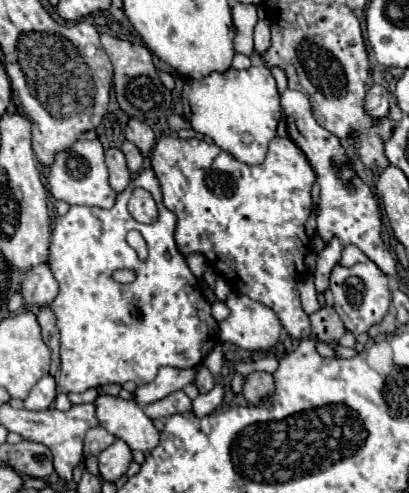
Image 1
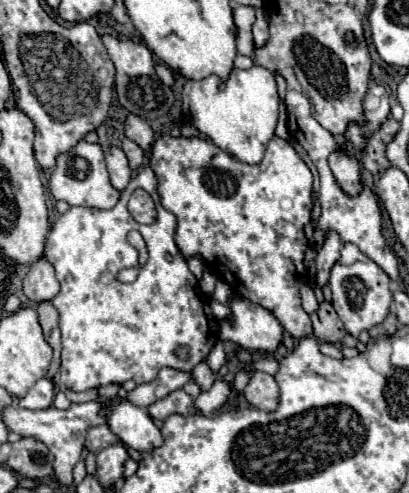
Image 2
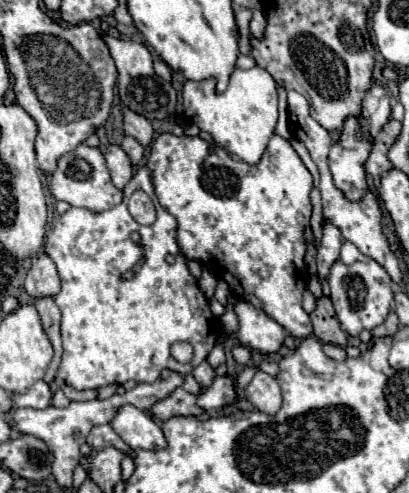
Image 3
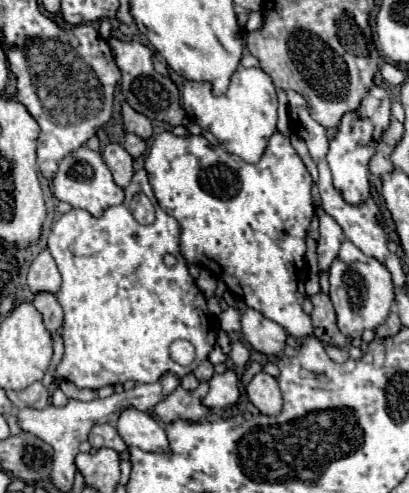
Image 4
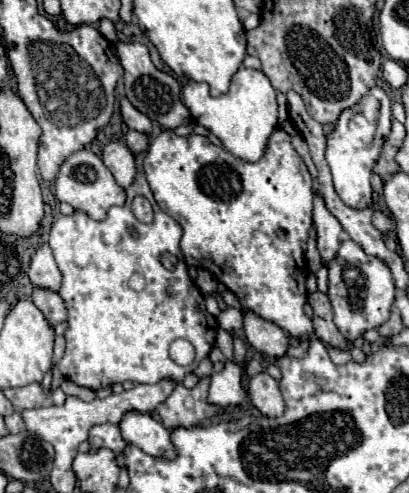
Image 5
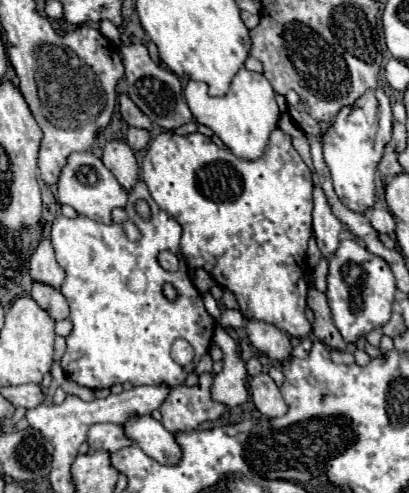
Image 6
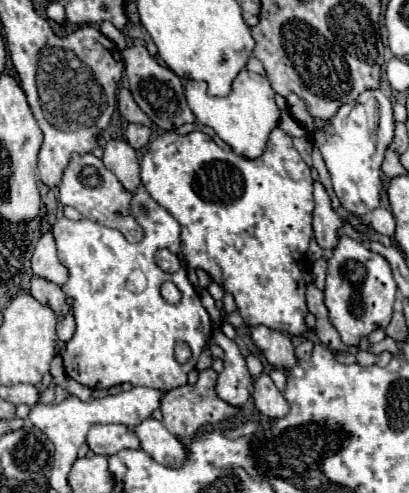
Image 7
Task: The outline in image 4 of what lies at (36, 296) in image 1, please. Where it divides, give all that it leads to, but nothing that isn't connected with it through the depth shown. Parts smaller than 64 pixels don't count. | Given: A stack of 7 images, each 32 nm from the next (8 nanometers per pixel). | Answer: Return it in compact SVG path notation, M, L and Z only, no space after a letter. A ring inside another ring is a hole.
M48 250L40 252L30 270L28 270L28 290L32 294L36 292L50 292L56 294L60 290L60 272L56 268L56 262L52 260L52 256L48 256Z

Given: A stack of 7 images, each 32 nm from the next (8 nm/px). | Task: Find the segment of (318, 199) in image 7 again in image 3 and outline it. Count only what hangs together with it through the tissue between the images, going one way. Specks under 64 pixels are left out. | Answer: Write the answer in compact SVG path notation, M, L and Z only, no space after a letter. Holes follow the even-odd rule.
M324 224L324 238L322 238L322 244L318 248L318 256L316 256L316 262L318 262L318 278L320 280L326 280L328 278L328 272L330 272L330 266L338 260L340 256L340 246L342 246L342 238L340 238L340 232L338 228L332 228L332 224Z

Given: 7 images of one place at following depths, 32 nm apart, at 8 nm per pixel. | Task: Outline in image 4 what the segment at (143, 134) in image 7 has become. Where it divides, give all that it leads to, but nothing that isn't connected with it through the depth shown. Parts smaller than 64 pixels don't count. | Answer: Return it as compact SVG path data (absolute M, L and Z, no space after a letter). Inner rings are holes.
M126 134L126 138L124 138L124 148L126 148L126 152L136 160L136 158L140 158L140 156L144 154L144 150L146 150L146 142L140 140L138 136Z

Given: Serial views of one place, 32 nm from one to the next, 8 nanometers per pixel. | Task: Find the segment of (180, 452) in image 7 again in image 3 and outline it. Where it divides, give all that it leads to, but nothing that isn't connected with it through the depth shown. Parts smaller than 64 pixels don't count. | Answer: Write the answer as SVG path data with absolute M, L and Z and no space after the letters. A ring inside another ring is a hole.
M132 404L120 406L110 426L134 450L164 448L164 434L160 426L156 426L156 422L152 420L150 412L140 410Z

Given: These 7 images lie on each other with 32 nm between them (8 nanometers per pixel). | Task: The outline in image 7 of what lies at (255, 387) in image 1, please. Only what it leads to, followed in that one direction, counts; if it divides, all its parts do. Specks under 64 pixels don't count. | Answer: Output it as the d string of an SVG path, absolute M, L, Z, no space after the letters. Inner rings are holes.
M260 374L254 378L254 392L252 392L256 408L268 418L280 418L288 414L288 402L274 386L268 374Z

